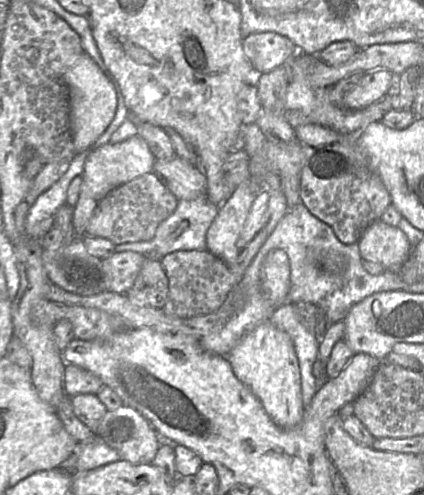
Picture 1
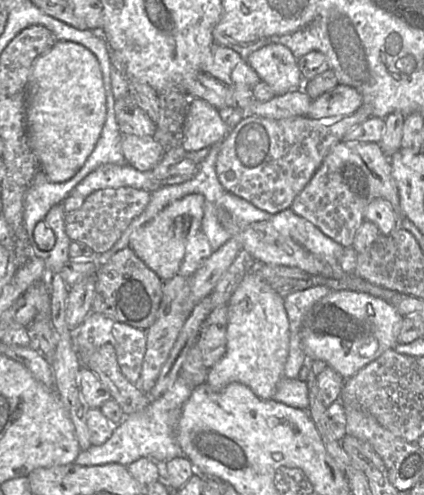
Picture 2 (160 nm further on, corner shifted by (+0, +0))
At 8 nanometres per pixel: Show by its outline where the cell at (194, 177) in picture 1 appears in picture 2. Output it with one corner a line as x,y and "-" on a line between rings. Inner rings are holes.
123,134
121,149
126,163
142,172
152,171
166,152
153,137
129,134

